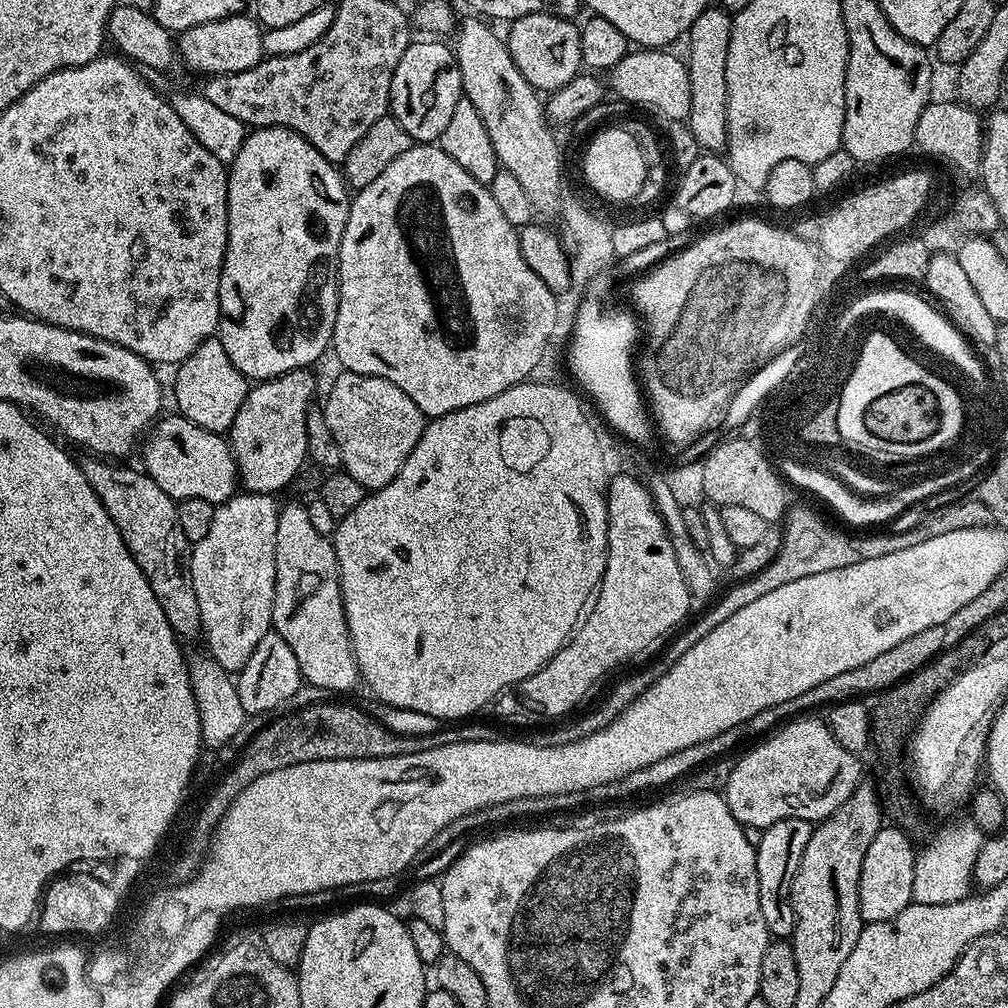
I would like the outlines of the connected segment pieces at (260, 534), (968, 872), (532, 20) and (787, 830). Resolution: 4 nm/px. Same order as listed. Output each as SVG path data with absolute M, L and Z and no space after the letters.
M238 492L232 496L227 502L217 505L213 512L212 523L206 536L202 540L196 542L191 549L189 555L189 568L191 570L191 581L194 582L194 592L198 599L199 617L202 618L202 634L208 644L208 654L212 660L218 662L223 669L226 669L230 674L239 673L244 668L246 662L249 661L250 656L254 652L255 646L262 640L262 638L271 631L272 616L273 616L273 600L276 593L276 546L277 546L277 528L278 516L280 514L281 505L276 502L275 495L260 495L257 492L245 493Z
M972 822L954 823L941 823L940 829L936 828L931 833L927 841L929 844L917 851L914 866L914 890L912 891L912 899L915 903L954 903L959 899L966 899L973 891L972 871L986 836Z
M539 12L511 21L507 28L506 43L510 58L514 58L514 66L518 66L522 78L526 78L532 88L551 94L581 75L580 30L571 19Z
M790 818L774 822L759 833L760 840L756 844L758 894L762 918L766 918L766 926L773 937L791 937L796 925L796 915L792 909L792 883L798 870L798 862L802 862L802 850L806 850L806 842L810 842L812 837L812 829L813 825L809 821Z

